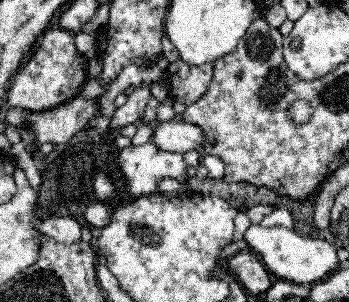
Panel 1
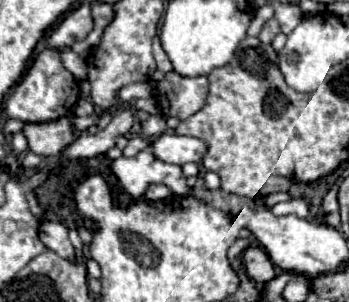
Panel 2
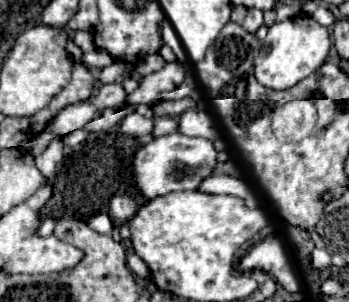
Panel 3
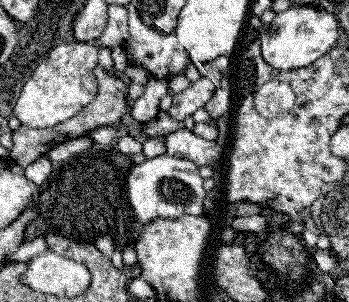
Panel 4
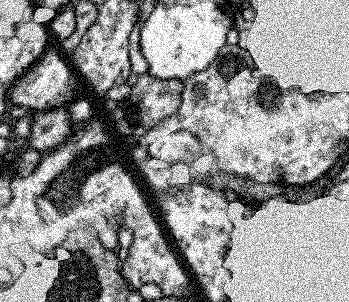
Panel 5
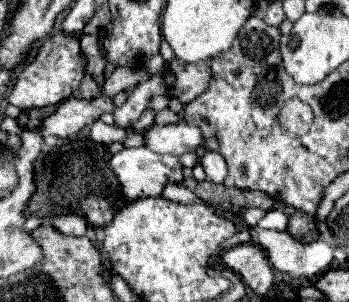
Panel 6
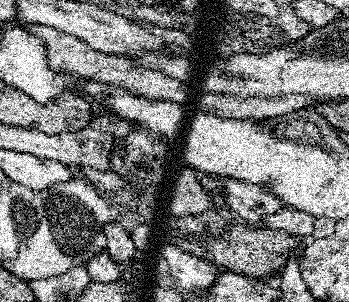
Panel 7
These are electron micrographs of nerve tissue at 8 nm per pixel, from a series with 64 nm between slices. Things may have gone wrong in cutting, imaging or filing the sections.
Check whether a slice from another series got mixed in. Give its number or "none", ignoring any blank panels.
7

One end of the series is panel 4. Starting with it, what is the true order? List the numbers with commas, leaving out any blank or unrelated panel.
4, 3, 6, 1, 2, 5

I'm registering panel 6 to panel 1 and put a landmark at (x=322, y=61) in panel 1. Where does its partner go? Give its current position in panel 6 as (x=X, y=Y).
(x=320, y=64)

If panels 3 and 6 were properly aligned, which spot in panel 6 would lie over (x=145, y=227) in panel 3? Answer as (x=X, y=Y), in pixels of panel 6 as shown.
(x=122, y=232)

